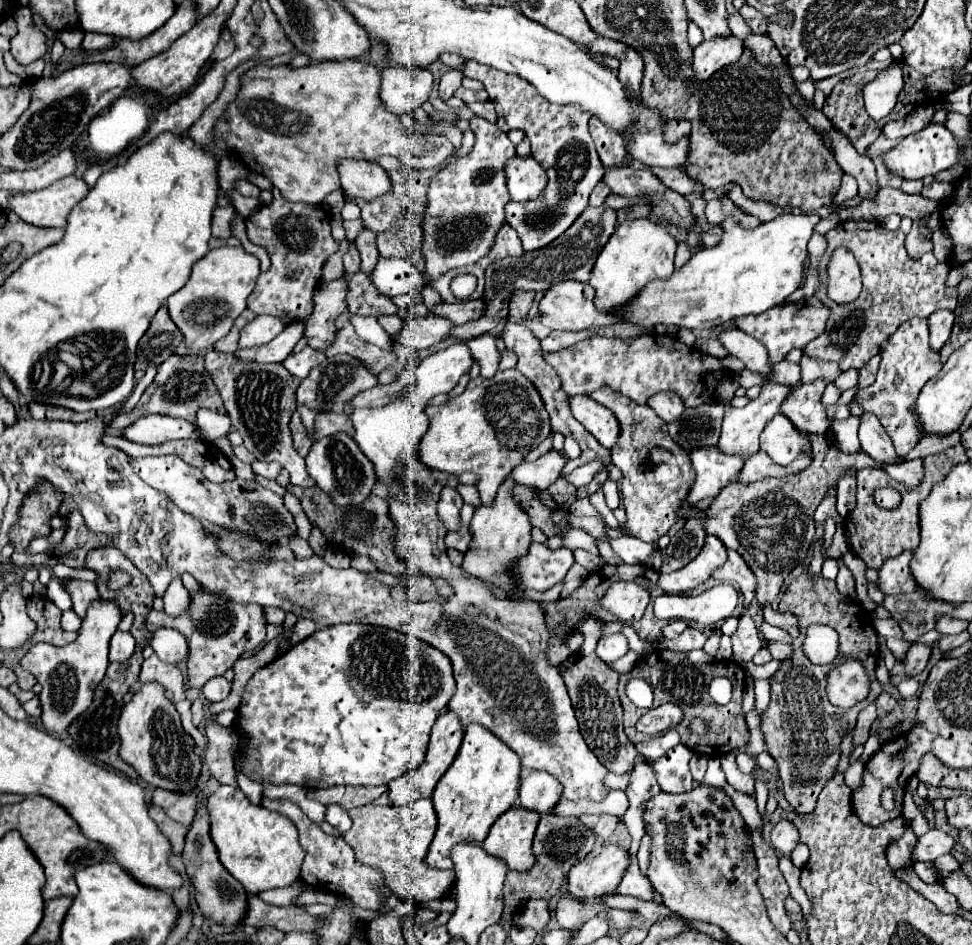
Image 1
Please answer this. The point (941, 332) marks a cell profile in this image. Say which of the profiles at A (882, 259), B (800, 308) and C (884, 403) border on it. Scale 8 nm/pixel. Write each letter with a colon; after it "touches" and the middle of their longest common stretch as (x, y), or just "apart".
A: touches (938, 310)
B: apart
C: touches (928, 337)

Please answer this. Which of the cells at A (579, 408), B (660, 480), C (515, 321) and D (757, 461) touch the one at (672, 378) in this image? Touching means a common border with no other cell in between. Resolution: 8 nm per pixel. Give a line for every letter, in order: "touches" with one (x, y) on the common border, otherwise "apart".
A: touches (578, 394)
B: touches (619, 392)
C: touches (557, 373)
D: apart

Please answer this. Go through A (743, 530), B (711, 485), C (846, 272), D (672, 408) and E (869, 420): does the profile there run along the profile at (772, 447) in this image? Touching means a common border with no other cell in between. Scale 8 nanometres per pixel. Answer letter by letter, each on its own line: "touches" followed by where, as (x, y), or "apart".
A: touches (810, 444)
B: apart
C: apart
D: apart
E: apart

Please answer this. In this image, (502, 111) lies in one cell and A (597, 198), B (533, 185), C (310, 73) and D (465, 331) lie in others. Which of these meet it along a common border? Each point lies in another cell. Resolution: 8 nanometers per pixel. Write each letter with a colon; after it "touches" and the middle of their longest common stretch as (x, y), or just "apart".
A: touches (591, 193)
B: touches (544, 186)
C: apart
D: touches (559, 235)

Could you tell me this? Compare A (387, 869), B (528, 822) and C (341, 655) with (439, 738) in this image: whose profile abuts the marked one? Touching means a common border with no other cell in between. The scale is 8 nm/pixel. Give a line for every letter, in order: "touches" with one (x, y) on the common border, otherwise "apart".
A: touches (409, 804)
B: apart
C: touches (425, 751)

